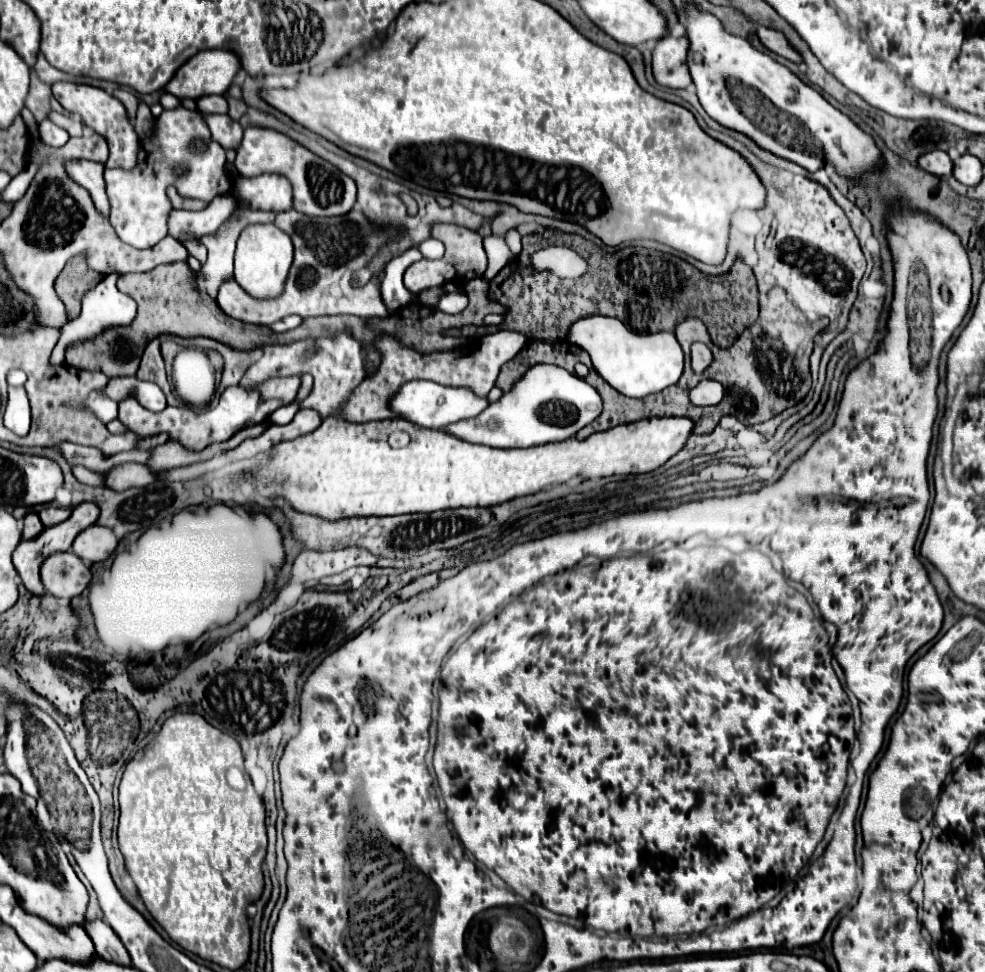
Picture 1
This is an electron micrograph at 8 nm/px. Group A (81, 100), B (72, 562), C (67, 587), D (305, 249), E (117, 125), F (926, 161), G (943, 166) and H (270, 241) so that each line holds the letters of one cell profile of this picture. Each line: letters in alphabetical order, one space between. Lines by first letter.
A E
B C
D
F G
H

